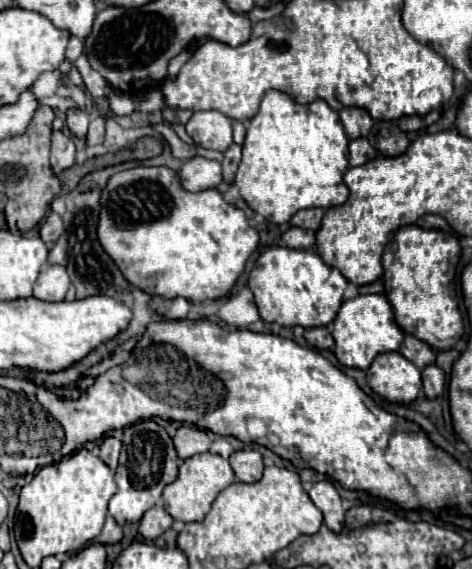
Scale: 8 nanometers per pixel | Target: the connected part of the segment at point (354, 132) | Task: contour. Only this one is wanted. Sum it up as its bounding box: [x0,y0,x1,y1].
[339,107,373,139]

